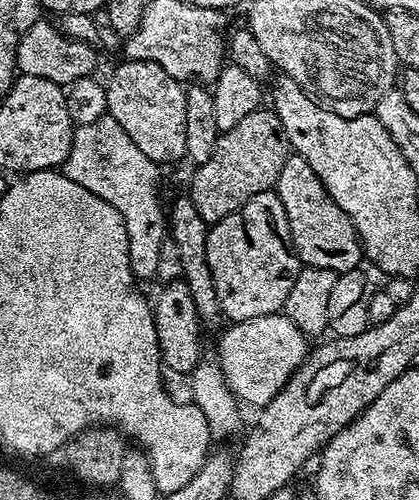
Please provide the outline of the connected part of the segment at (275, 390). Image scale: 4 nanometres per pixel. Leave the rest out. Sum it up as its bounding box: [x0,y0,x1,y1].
[215,314,311,406]

